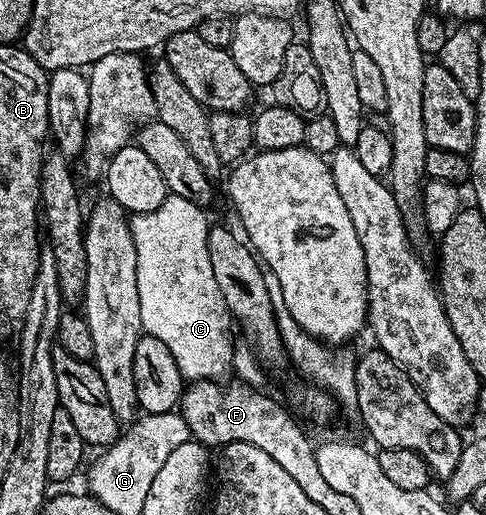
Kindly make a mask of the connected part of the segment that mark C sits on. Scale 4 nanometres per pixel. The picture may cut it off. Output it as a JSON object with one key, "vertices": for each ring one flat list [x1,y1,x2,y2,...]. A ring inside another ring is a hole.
{"vertices":[[168,194,156,211,132,214,129,221,138,256,138,300,142,308,143,333,162,340,162,344,170,348,174,364,178,364,181,376,189,383,224,380,233,369,234,319,226,308,226,300,222,300,222,292,218,292,218,280,214,280,208,251,210,221,204,214,207,214,205,207,190,204,190,200,182,200,177,194]]}

